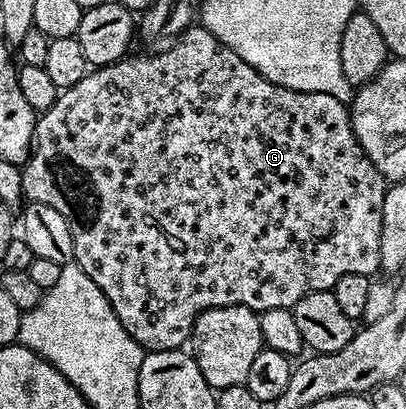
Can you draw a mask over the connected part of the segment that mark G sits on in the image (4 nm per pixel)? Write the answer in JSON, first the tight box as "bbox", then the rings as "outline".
{"bbox":[20,25,388,351],"outline":[[[191,25],[166,46],[170,45],[171,47],[166,47],[163,51],[156,52],[155,55],[130,53],[119,59],[117,63],[109,63],[106,67],[87,70],[83,79],[76,81],[76,85],[65,88],[59,94],[57,101],[47,111],[43,111],[37,116],[34,124],[34,146],[30,158],[20,167],[23,179],[23,196],[31,203],[52,205],[52,209],[56,209],[56,213],[60,213],[64,217],[64,221],[68,221],[68,233],[72,233],[72,245],[74,246],[73,262],[77,263],[80,269],[84,269],[84,273],[88,273],[88,277],[92,277],[92,281],[96,281],[96,285],[100,285],[100,293],[104,293],[104,297],[108,297],[108,305],[112,305],[120,325],[124,325],[126,332],[146,351],[177,351],[185,344],[182,343],[185,339],[187,342],[191,338],[196,317],[200,317],[200,313],[213,307],[247,307],[259,313],[268,309],[284,309],[285,307],[292,309],[296,305],[296,301],[300,301],[300,297],[313,291],[329,291],[336,285],[336,281],[340,281],[340,277],[344,277],[348,273],[377,276],[376,273],[379,274],[380,271],[382,210],[384,209],[388,181],[376,169],[376,165],[372,165],[372,161],[359,145],[356,133],[350,124],[349,106],[343,100],[332,97],[328,93],[293,91],[268,81],[260,72],[252,69],[252,65],[245,63],[236,52],[228,49],[228,45],[221,43],[207,27]]]}

